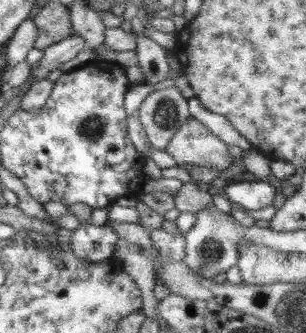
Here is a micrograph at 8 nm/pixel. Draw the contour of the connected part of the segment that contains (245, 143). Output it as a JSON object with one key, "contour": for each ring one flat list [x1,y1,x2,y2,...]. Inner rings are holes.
{"contour":[[195,96,187,99,187,103,188,112,191,117,197,119,201,124,204,124,204,126,206,126,214,136,220,138,222,142,228,146,239,146,243,151,250,150,252,144,236,131,228,118,204,108,202,102]]}

